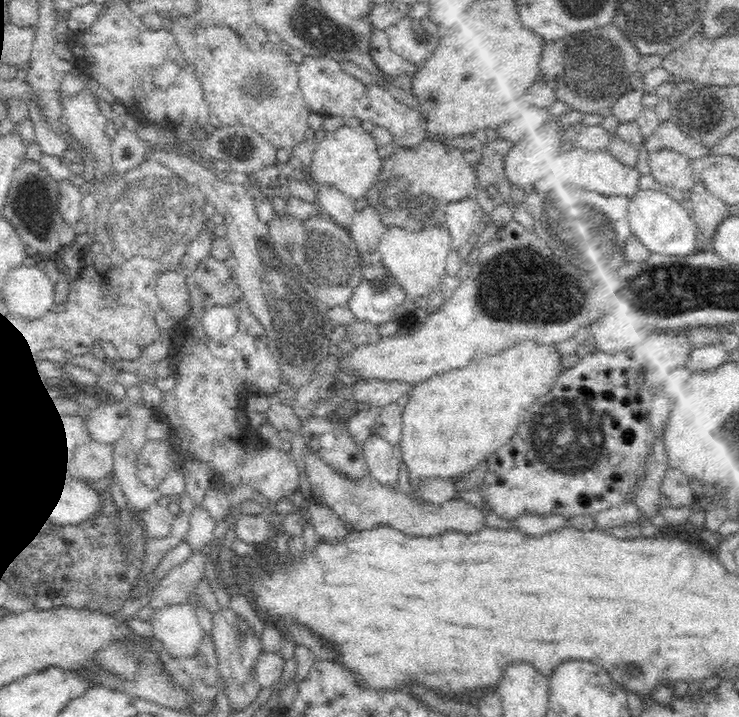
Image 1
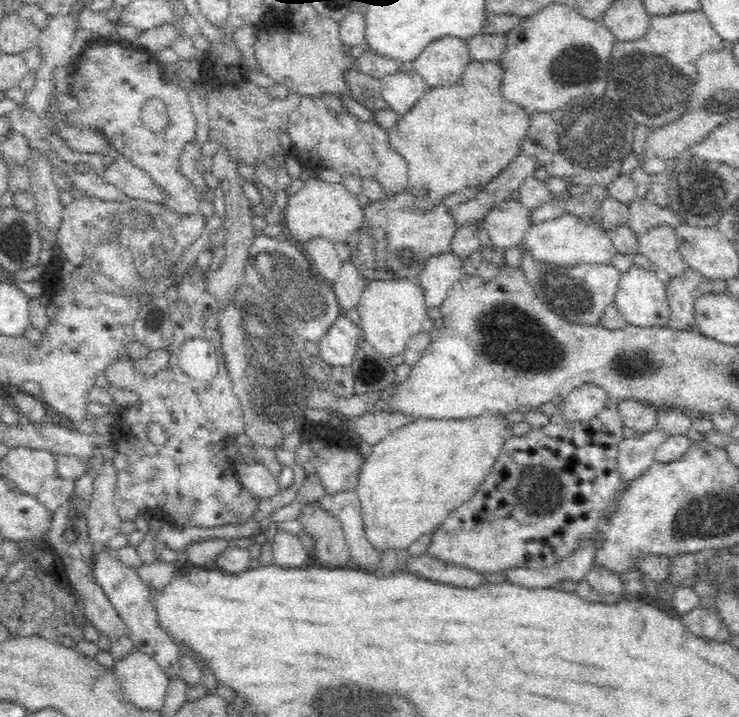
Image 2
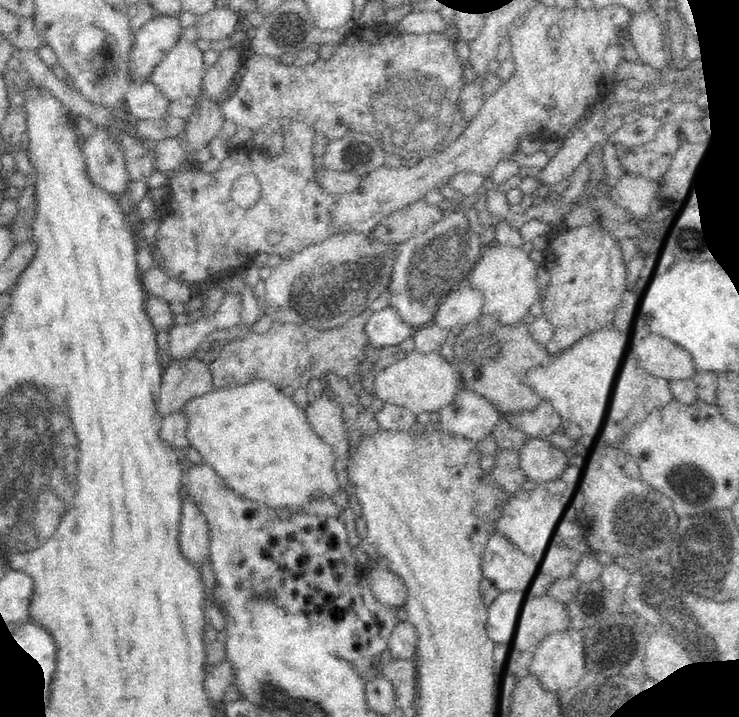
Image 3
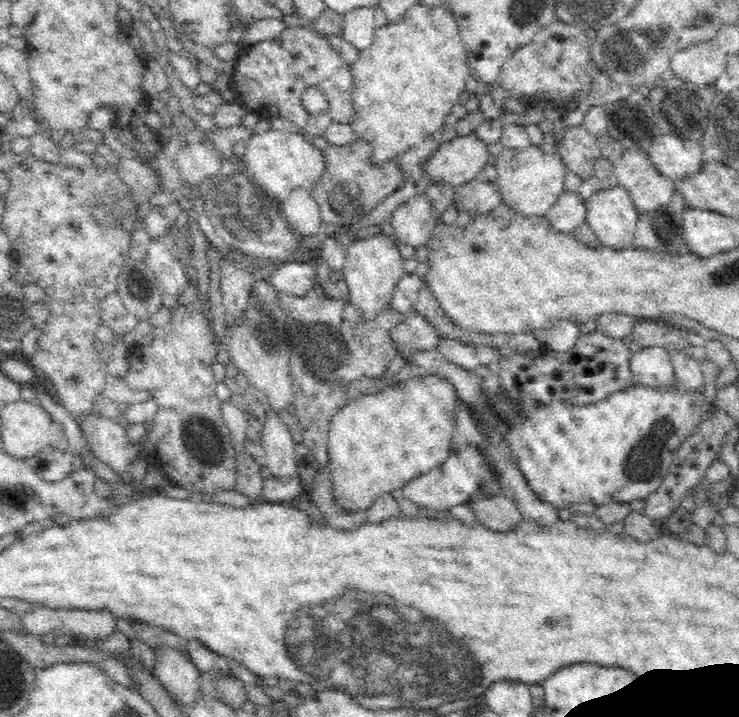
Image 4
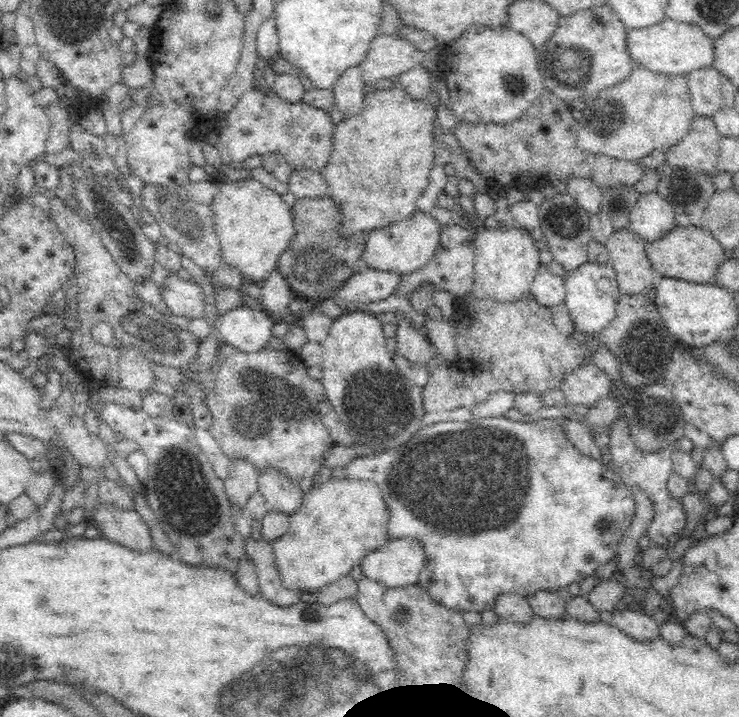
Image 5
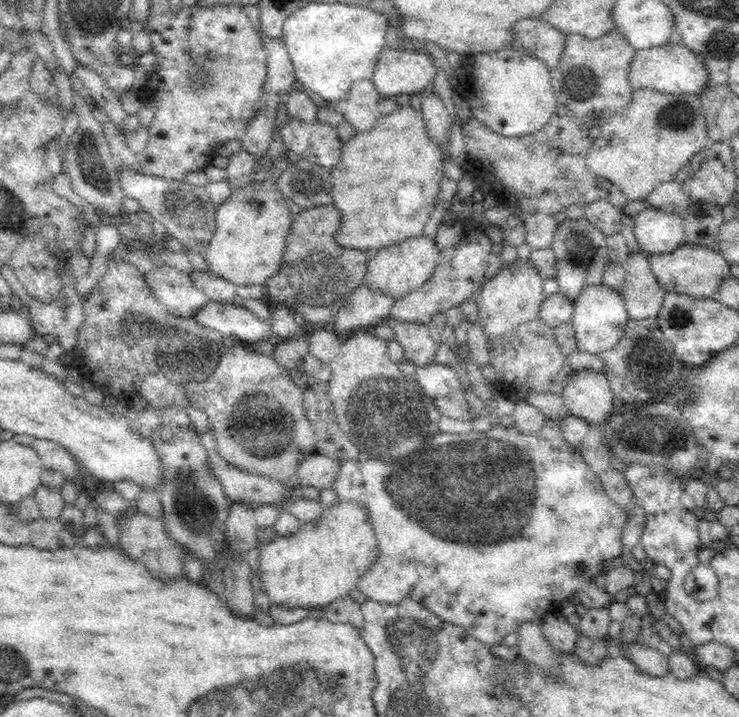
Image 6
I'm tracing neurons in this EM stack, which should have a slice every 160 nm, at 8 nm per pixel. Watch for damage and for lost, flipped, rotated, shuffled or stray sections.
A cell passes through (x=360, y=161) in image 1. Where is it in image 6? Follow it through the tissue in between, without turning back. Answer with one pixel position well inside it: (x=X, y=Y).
(x=249, y=246)

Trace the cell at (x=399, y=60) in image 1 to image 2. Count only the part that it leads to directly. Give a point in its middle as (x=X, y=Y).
(x=367, y=89)

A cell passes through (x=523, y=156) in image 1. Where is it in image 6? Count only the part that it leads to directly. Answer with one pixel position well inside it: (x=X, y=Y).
(x=401, y=268)

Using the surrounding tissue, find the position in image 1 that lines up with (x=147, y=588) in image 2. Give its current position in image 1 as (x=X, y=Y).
(x=184, y=560)

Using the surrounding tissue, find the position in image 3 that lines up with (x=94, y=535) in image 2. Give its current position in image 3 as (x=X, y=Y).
(x=134, y=154)

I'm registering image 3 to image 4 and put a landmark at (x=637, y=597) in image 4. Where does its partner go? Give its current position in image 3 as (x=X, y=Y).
(x=129, y=705)

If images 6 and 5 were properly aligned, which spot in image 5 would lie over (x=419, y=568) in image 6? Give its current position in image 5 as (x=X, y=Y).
(x=413, y=560)

